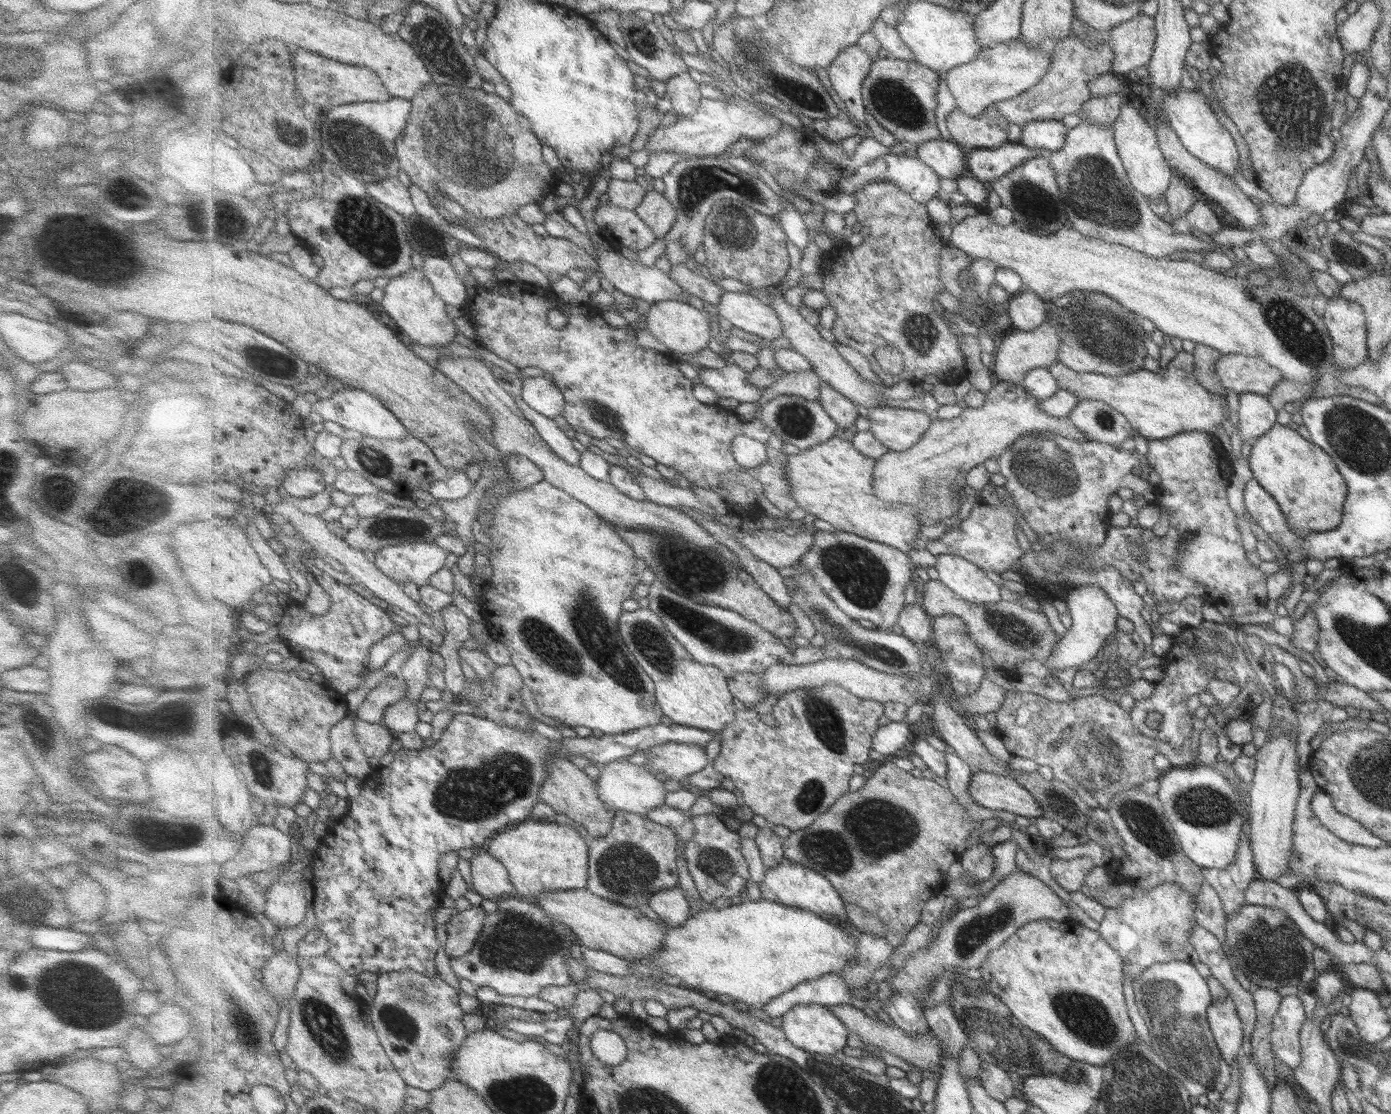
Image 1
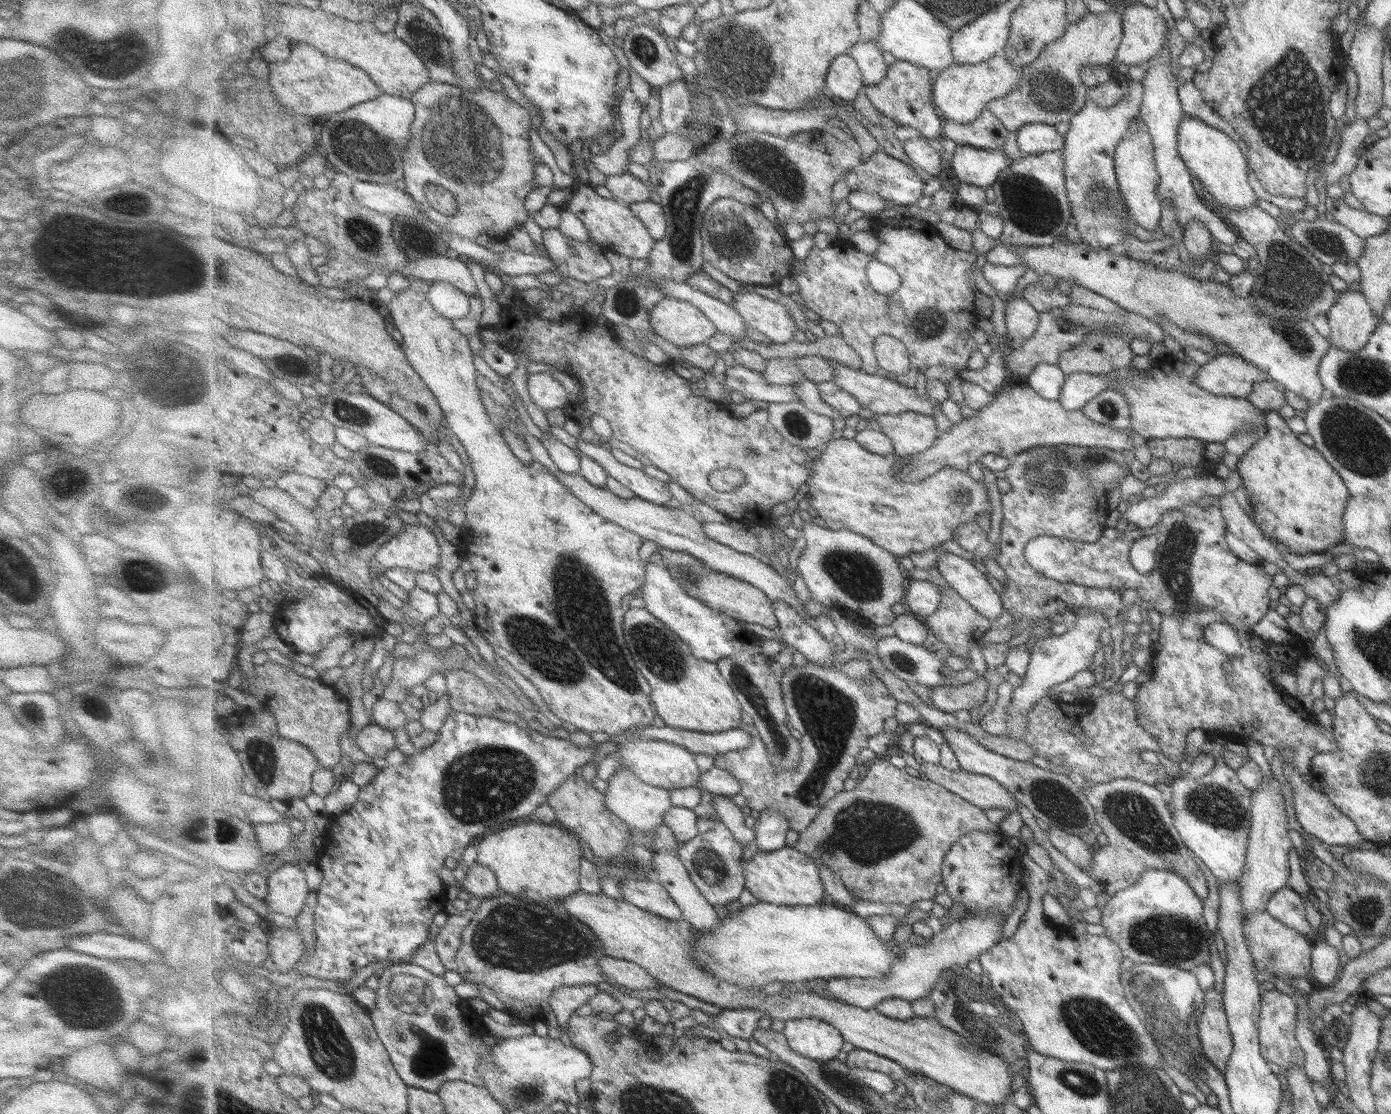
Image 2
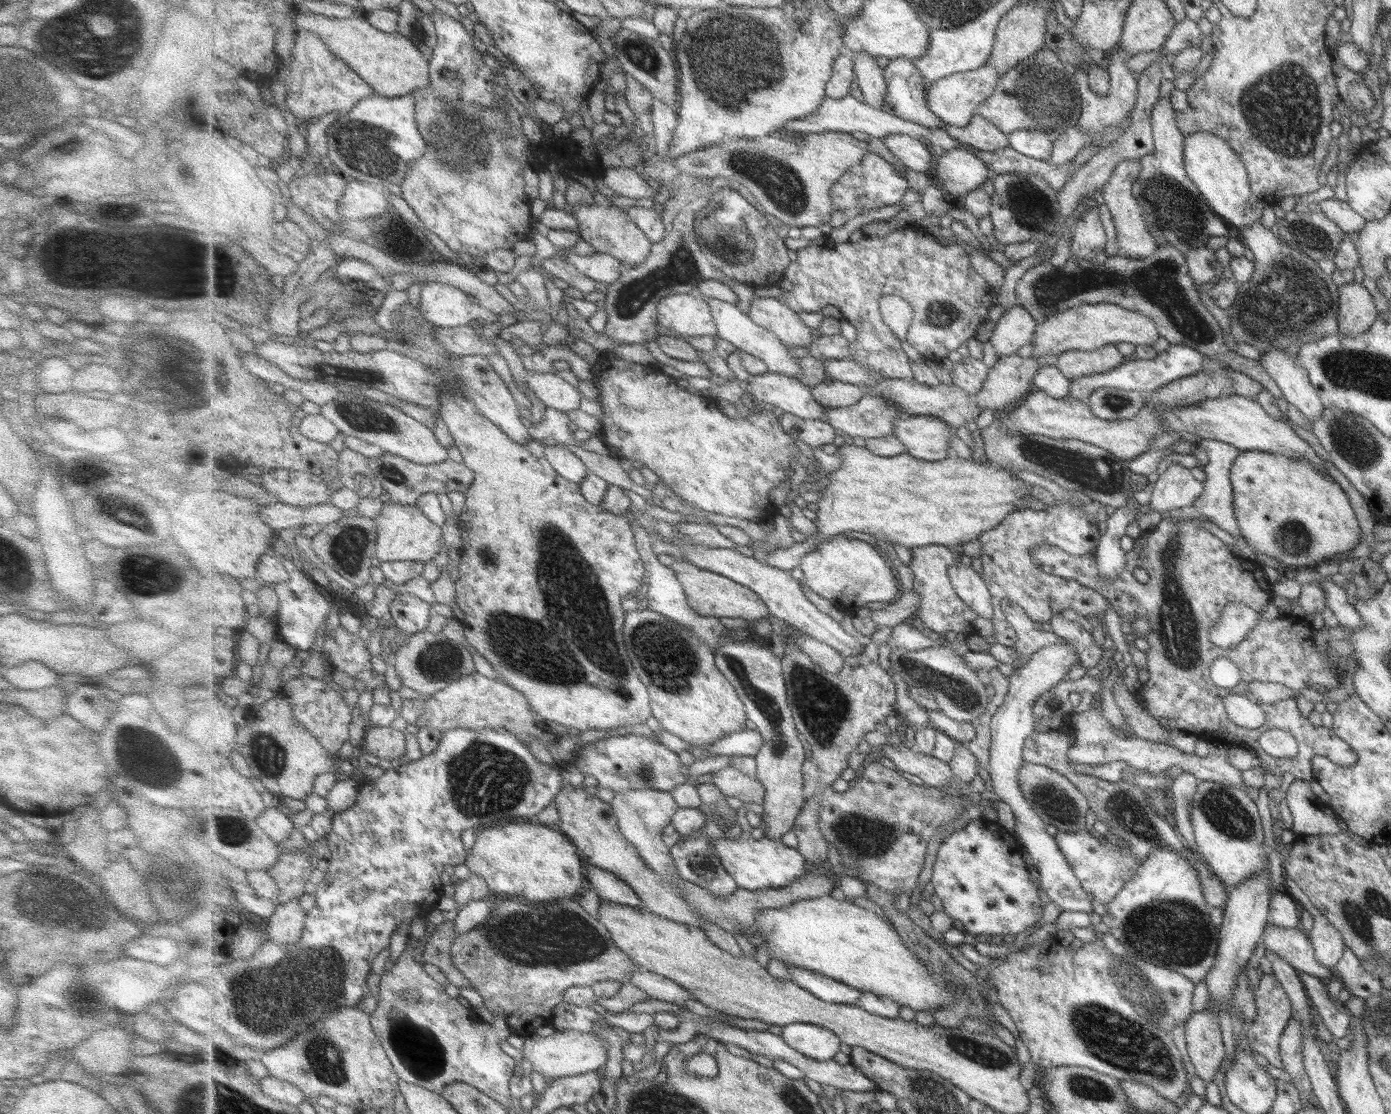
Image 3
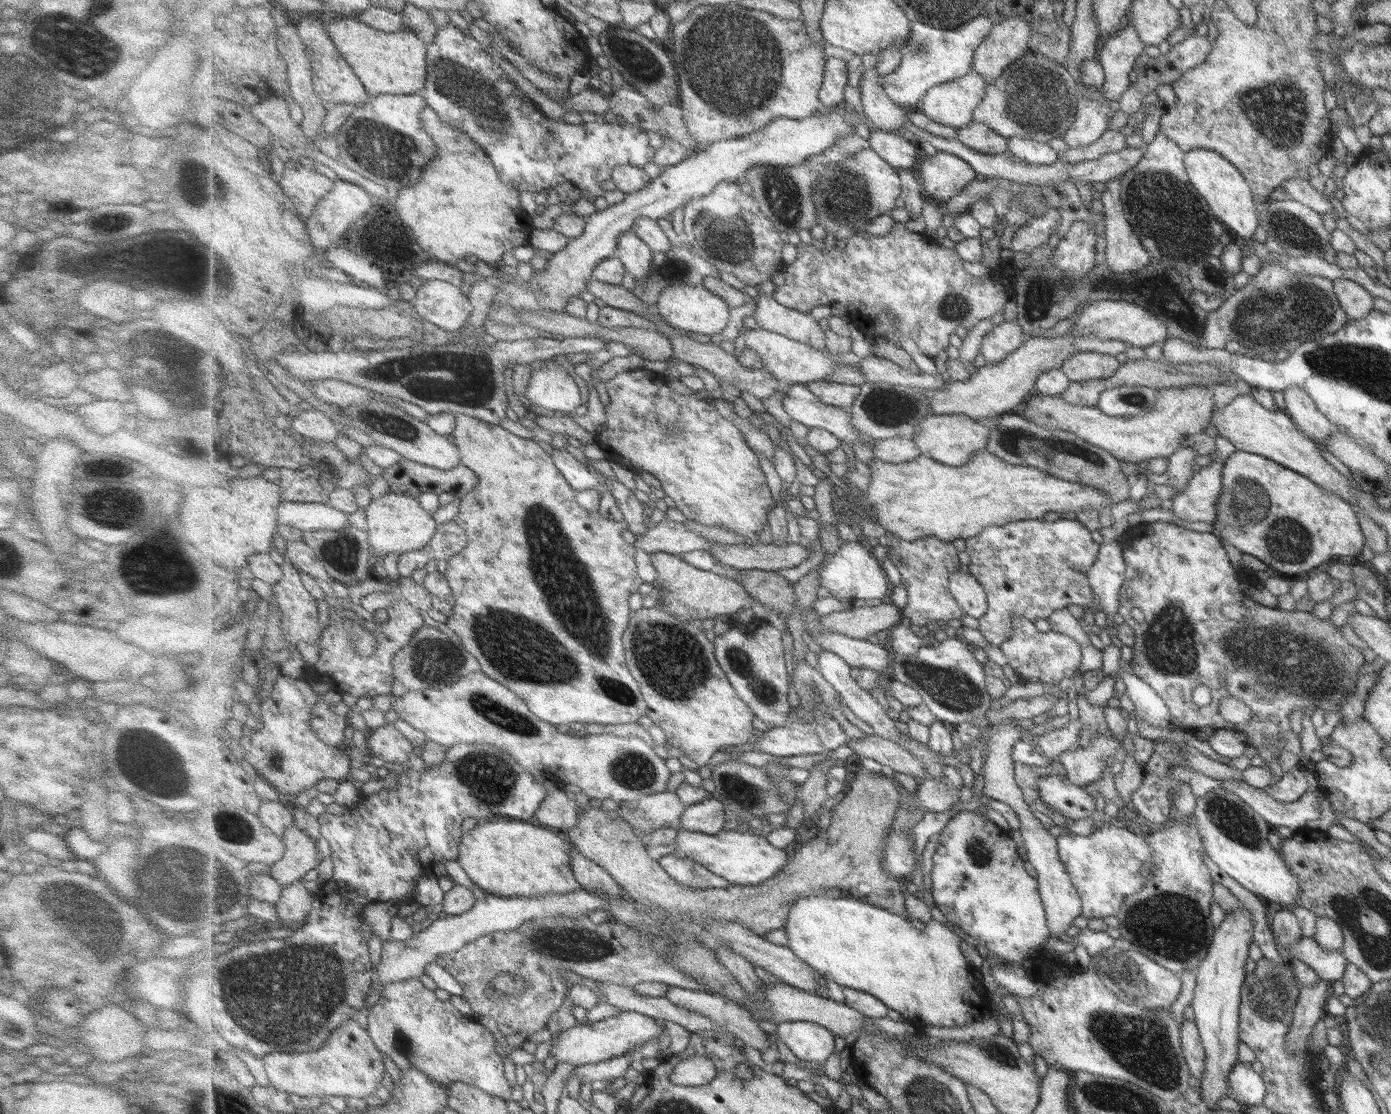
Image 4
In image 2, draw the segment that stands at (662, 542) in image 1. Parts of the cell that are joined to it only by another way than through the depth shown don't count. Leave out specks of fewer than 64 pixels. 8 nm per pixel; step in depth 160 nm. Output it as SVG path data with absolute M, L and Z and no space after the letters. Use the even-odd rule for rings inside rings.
M663 547L658 548L658 551L661 554L660 558L665 560L665 562L661 560L661 563L664 563L670 569L688 594L698 599L705 606L711 607L711 610L723 612L723 614L727 614L727 616L731 616L731 618L740 622L765 626L767 629L777 629L779 627L774 603L765 592L759 590L759 587L753 586L743 579L713 570L701 559L695 558L695 555Z

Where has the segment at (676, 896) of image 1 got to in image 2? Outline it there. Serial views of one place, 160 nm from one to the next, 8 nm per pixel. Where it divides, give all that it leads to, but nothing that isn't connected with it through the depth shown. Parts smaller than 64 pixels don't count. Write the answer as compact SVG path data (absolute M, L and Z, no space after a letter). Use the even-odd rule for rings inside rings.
M632 879L617 884L623 900L667 920L683 919L682 910L661 884L649 879Z

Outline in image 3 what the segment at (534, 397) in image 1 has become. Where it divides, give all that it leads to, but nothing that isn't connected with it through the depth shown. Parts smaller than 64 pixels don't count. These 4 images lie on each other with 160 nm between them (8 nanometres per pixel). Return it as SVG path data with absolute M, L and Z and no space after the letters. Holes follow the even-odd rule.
M549 369L544 373L536 373L526 370L526 376L521 380L534 392L547 409L555 409L567 413L579 409L581 393L578 388L563 380L561 376L553 374Z

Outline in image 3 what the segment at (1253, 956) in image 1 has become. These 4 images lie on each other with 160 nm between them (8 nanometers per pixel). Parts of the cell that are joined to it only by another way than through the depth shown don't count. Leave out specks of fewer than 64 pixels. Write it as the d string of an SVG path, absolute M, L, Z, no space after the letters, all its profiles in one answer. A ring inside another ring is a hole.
M1267 923L1261 940L1261 948L1283 959L1297 972L1315 978L1330 978L1333 975L1315 960L1306 932L1301 928L1281 928Z

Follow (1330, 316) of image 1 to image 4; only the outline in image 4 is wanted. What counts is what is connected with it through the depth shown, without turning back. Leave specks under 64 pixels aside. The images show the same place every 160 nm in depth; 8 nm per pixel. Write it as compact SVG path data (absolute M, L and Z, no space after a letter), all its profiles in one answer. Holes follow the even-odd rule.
M1339 278L1332 281L1332 287L1346 322L1359 320L1373 310L1373 297L1360 284Z

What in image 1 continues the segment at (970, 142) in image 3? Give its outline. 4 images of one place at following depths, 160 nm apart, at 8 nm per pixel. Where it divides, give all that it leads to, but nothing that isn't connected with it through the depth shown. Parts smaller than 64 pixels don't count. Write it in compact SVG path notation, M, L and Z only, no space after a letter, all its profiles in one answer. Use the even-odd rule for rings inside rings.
M996 105L987 107L977 118L954 108L946 116L946 124L955 143L966 150L995 149L1010 142L1010 123Z

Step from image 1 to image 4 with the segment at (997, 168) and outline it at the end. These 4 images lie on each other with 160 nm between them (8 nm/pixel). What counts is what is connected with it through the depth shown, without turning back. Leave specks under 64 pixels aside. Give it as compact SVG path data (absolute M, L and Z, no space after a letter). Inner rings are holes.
M942 151L935 156L923 155L915 170L926 200L942 206L976 180L975 172L965 160Z

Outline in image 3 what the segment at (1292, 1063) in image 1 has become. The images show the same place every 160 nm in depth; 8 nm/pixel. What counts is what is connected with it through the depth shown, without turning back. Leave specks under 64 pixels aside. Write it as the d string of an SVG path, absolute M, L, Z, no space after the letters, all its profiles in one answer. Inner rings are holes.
M1263 974L1254 989L1255 1020L1246 1026L1246 1039L1252 1052L1260 1054L1275 1068L1282 1062L1278 1053L1278 1040L1290 1021L1290 1002L1281 985L1272 974Z

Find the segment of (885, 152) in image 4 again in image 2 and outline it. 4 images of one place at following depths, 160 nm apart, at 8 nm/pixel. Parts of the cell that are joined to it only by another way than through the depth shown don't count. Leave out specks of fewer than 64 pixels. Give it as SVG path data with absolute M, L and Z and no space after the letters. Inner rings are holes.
M912 138L903 142L904 152L915 163L914 168L921 168L933 177L945 171L943 156L923 138Z

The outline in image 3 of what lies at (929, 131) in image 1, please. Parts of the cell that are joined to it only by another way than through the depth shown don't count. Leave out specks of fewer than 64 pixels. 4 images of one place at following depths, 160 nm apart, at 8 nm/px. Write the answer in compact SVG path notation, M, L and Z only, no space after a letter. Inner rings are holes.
M906 58L890 59L884 67L885 78L888 84L888 91L882 104L882 109L888 114L893 114L903 120L908 120L921 127L937 130L945 129L946 123L939 118L935 111L930 109L927 102L926 80L923 78L918 66Z

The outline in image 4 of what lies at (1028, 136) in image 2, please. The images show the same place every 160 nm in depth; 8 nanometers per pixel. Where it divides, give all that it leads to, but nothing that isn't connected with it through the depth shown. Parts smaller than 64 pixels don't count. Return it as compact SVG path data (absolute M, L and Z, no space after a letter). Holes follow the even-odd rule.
M1013 137L1008 140L1008 151L1015 154L1021 162L1035 164L1035 166L1051 166L1060 158L1060 155L1047 144L1037 140Z

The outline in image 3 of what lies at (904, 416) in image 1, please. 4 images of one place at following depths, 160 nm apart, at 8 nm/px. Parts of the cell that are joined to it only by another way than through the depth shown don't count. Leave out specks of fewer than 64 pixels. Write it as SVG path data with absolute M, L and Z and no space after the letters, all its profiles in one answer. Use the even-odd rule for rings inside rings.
M907 417L899 419L894 426L894 435L905 445L906 452L915 458L929 462L945 460L953 455L949 448L949 425L937 417Z

